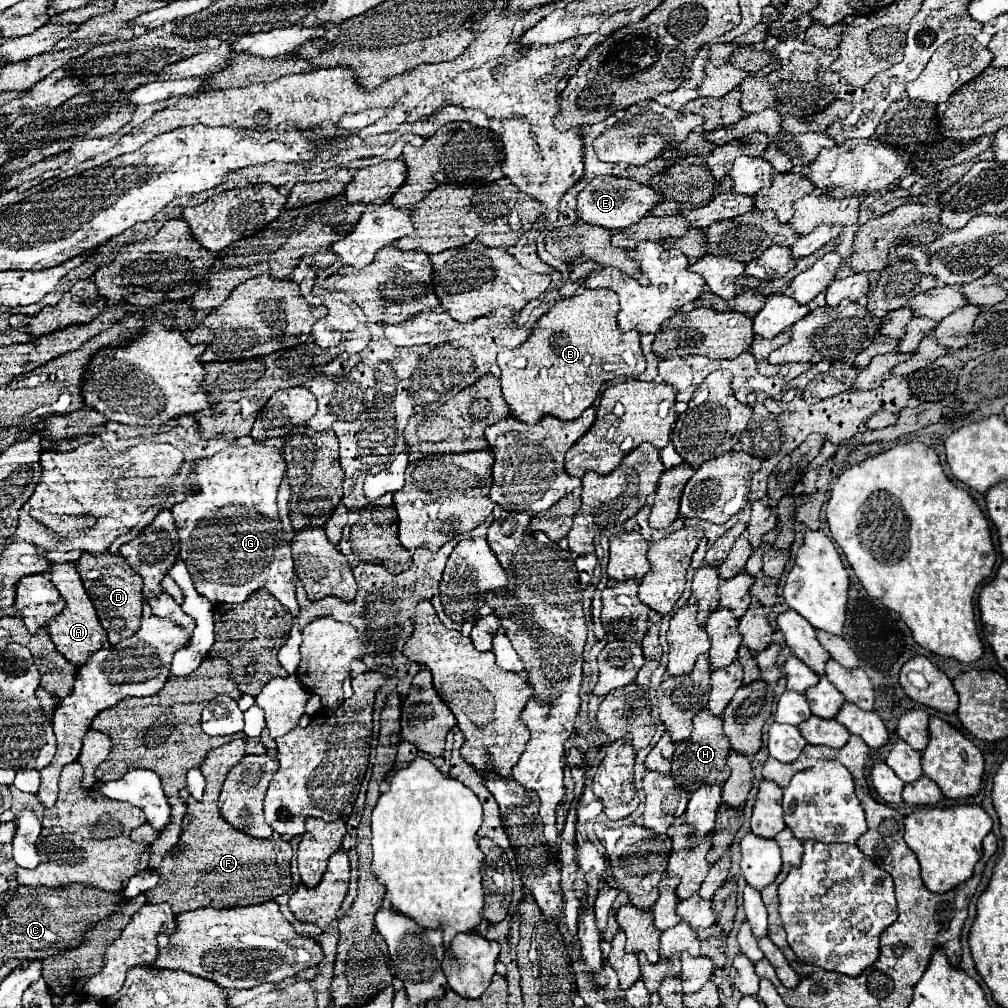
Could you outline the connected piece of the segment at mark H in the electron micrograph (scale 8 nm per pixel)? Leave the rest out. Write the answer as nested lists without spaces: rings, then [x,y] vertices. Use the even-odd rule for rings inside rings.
[[[701,710],[693,718],[693,732],[687,740],[677,744],[673,764],[671,764],[671,774],[675,776],[675,782],[681,784],[685,790],[697,790],[699,786],[705,784],[719,784],[729,778],[729,766],[727,766],[727,756],[729,756],[729,740],[725,738],[723,732],[723,718],[715,714],[707,714],[707,710]]]

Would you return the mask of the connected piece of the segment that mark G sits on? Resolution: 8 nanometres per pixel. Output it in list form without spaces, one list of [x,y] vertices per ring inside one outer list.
[[[253,442],[251,446],[227,446],[213,458],[195,462],[195,472],[189,474],[189,480],[195,480],[201,486],[201,492],[189,494],[181,504],[175,504],[171,512],[179,528],[181,560],[187,564],[195,590],[209,602],[241,604],[257,588],[267,588],[285,608],[293,612],[293,616],[299,614],[295,600],[291,542],[287,540],[289,536],[283,532],[281,520],[277,516],[277,488],[283,474],[285,462],[279,450],[261,442]]]

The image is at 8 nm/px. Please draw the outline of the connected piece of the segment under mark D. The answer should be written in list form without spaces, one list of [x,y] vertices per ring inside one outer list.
[[[83,552],[77,562],[77,572],[83,580],[83,586],[97,610],[101,626],[109,634],[109,642],[117,644],[123,638],[135,634],[141,626],[141,608],[143,608],[143,582],[141,576],[125,562],[125,558],[115,554],[89,554]]]

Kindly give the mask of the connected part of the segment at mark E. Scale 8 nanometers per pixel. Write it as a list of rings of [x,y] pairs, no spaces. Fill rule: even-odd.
[[[597,176],[593,182],[585,186],[585,190],[577,198],[577,214],[583,222],[603,226],[607,230],[625,230],[631,224],[641,222],[651,210],[663,202],[663,198],[647,184],[639,184],[629,178],[619,176]]]

